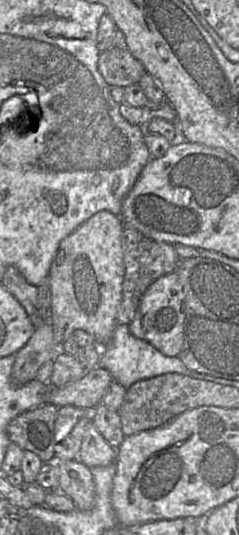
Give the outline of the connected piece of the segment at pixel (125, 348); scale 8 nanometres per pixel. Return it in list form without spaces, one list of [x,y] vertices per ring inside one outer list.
[[[117,324],[110,342],[101,348],[98,366],[108,370],[113,379],[126,389],[137,381],[167,373],[179,373],[192,377],[192,370],[188,369],[178,356],[168,357],[149,342],[133,336],[128,324]]]

